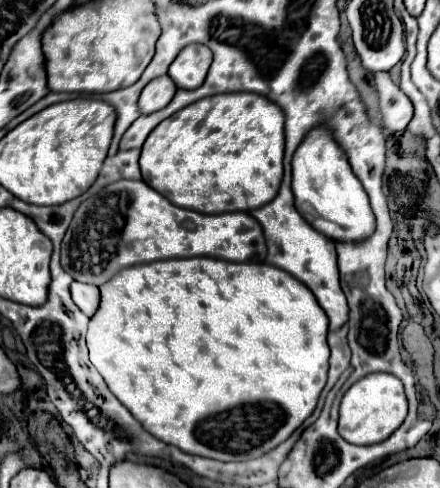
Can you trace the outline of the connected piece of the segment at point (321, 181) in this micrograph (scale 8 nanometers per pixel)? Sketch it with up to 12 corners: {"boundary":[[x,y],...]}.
{"boundary":[[326,125],[292,157],[296,209],[336,241],[376,225]]}

